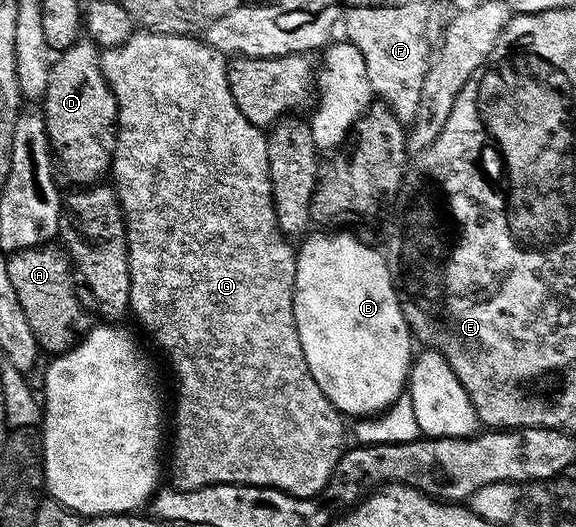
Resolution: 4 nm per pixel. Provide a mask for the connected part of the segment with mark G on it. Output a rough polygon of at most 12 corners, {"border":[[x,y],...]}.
{"border":[[196,35],[105,48],[173,489],[319,497],[268,138]]}

